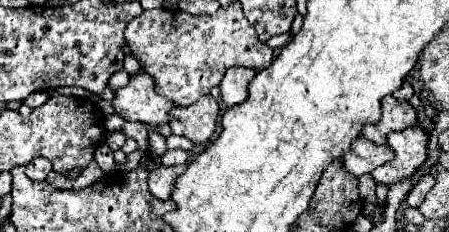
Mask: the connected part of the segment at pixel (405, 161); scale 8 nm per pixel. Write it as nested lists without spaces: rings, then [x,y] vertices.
[[[420,126],[406,128],[402,132],[388,134],[388,146],[394,150],[394,158],[372,172],[376,184],[392,186],[394,182],[402,182],[410,178],[426,160],[428,136]]]

